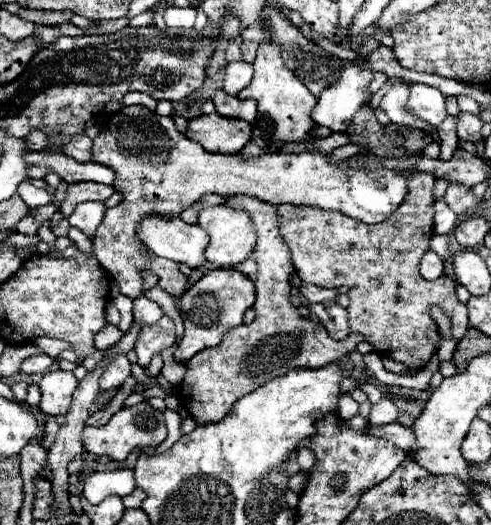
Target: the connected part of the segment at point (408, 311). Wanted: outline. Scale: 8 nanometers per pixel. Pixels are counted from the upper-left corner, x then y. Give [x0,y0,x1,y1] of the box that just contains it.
[277,173,467,371]

